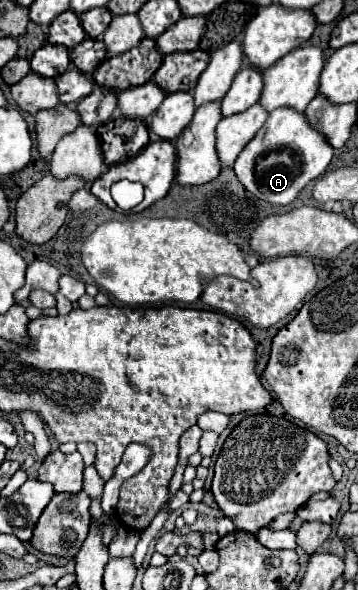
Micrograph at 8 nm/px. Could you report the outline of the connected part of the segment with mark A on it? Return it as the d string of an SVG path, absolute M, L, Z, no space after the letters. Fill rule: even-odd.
M275 109L273 113L269 113L265 125L257 131L257 135L239 153L233 171L241 185L261 201L267 201L271 205L289 205L309 181L325 173L331 157L331 145L307 123L305 113L297 113L293 109ZM283 149L295 153L297 161L269 161L271 153L281 153Z

